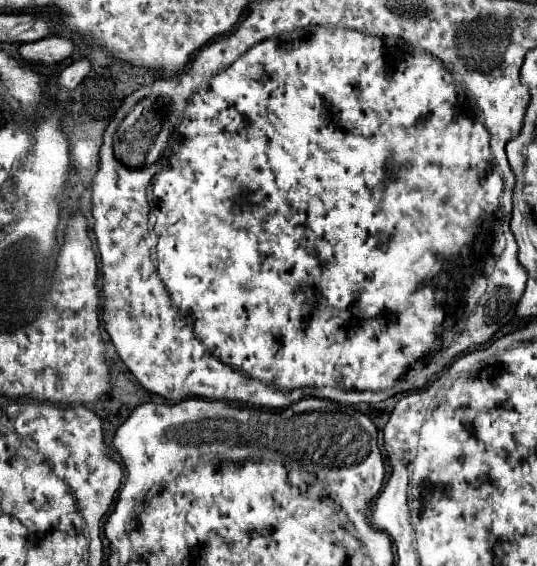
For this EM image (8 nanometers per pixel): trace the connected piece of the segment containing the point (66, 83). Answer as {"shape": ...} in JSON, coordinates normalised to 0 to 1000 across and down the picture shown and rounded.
{"shape":[[[158,102],[140,106],[132,117],[114,124],[114,131],[106,134],[106,152],[117,159],[136,159],[166,131],[166,124],[169,124],[166,106],[158,106]]]}

